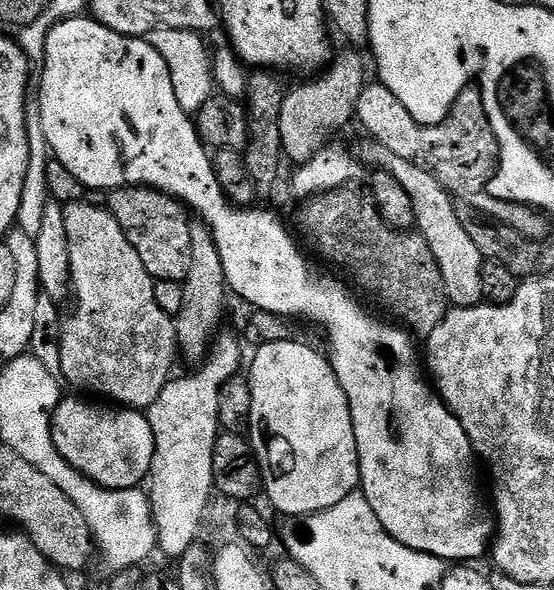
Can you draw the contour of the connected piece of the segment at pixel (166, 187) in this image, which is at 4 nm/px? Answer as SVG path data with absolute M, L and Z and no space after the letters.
M73 17L62 19L51 27L48 36L44 38L42 50L44 50L44 68L40 71L40 116L38 116L38 122L45 133L49 152L59 163L66 165L66 169L70 169L70 173L74 173L74 177L78 177L78 181L82 181L82 185L91 187L94 191L111 193L117 187L153 187L156 191L171 195L173 199L179 199L185 208L190 209L195 218L196 215L200 218L197 220L207 227L208 232L212 235L214 245L218 249L218 257L222 257L224 282L231 294L233 291L238 298L245 299L249 303L249 308L257 311L285 317L301 315L302 318L317 323L324 330L325 337L328 338L326 358L332 364L332 372L338 377L338 381L342 385L342 393L346 393L346 401L350 405L350 417L354 425L358 465L360 466L359 490L363 491L366 501L370 501L370 509L374 509L374 517L378 517L378 521L382 521L382 529L386 529L386 533L390 533L390 537L394 537L394 541L415 551L430 553L445 561L451 561L451 559L456 559L452 561L476 561L472 559L480 559L483 555L485 558L489 554L490 544L494 539L494 523L489 516L487 519L484 515L476 515L476 471L472 468L472 459L474 460L472 442L466 429L462 429L456 414L444 404L444 400L440 398L439 394L434 393L431 386L429 386L430 388L424 387L424 379L420 376L422 363L421 360L420 363L416 360L416 347L412 344L413 336L403 326L397 325L387 318L384 320L379 319L376 315L371 315L352 296L353 288L351 286L348 288L346 284L339 283L338 280L331 279L328 275L319 275L318 272L312 271L307 257L300 252L301 244L298 242L297 236L293 234L290 227L290 232L288 232L287 225L274 212L254 211L255 209L248 207L238 207L228 199L218 183L218 177L215 176L213 156L210 154L209 148L196 132L195 122L182 109L182 105L178 105L178 97L174 97L174 85L170 85L170 71L166 69L166 61L162 61L162 57L150 46L147 38L114 33L114 29L106 29L106 25L102 25L97 19L91 17Z

